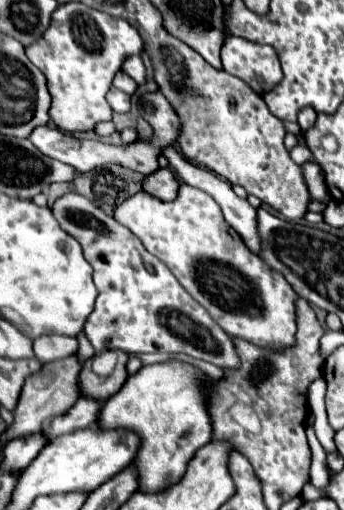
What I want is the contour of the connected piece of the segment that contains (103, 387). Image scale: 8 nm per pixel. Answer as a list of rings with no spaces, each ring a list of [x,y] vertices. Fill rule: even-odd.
[[[119,350],[119,360],[115,364],[115,370],[109,376],[95,374],[91,370],[93,360],[87,360],[83,364],[83,372],[81,372],[81,380],[79,380],[83,396],[99,398],[103,402],[107,398],[111,398],[111,394],[115,394],[115,390],[119,390],[119,386],[123,386],[123,382],[127,380],[127,360],[129,360],[129,354]]]

